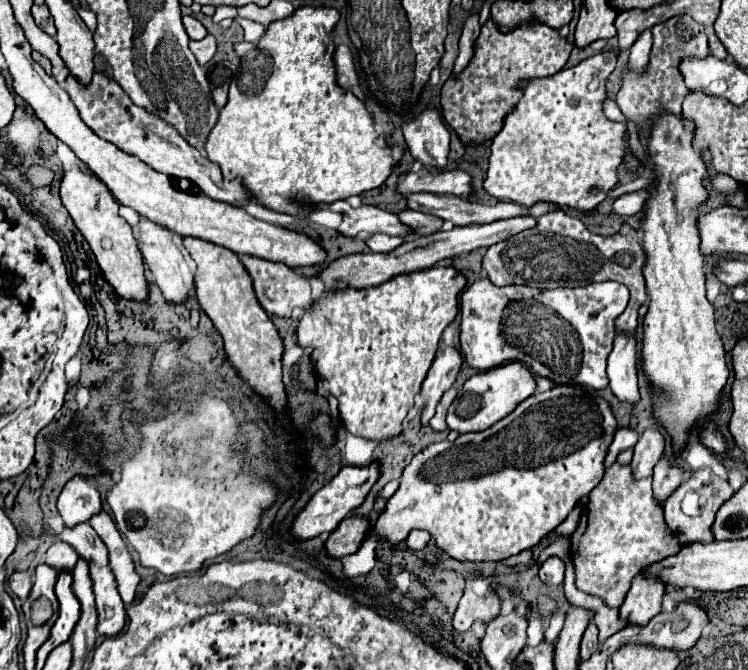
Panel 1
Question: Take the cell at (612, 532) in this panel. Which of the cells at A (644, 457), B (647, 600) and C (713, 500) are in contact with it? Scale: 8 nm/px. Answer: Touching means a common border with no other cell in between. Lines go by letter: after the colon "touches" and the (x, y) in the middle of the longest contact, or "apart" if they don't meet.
A: touches (637, 478)
B: touches (629, 587)
C: touches (667, 526)

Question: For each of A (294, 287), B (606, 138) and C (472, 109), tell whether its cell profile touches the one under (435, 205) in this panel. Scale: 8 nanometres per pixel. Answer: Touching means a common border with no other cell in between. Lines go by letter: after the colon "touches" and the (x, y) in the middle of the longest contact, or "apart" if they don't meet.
A: apart
B: touches (533, 204)
C: apart

